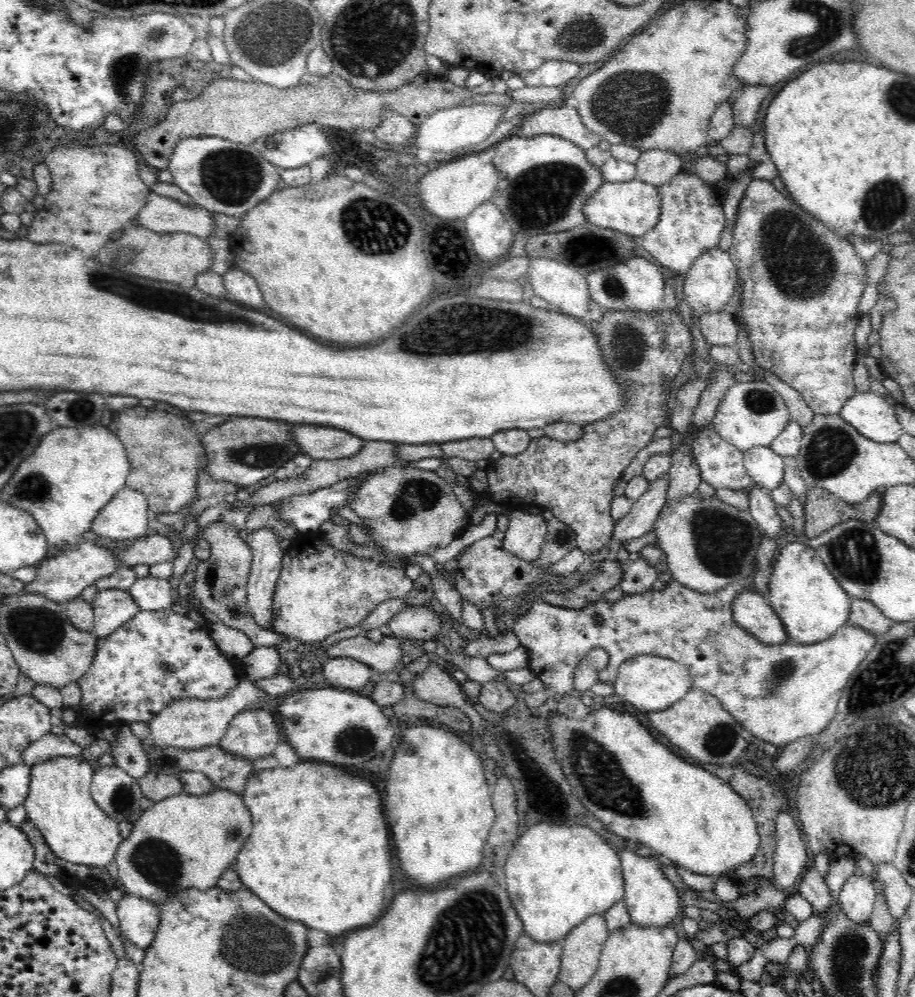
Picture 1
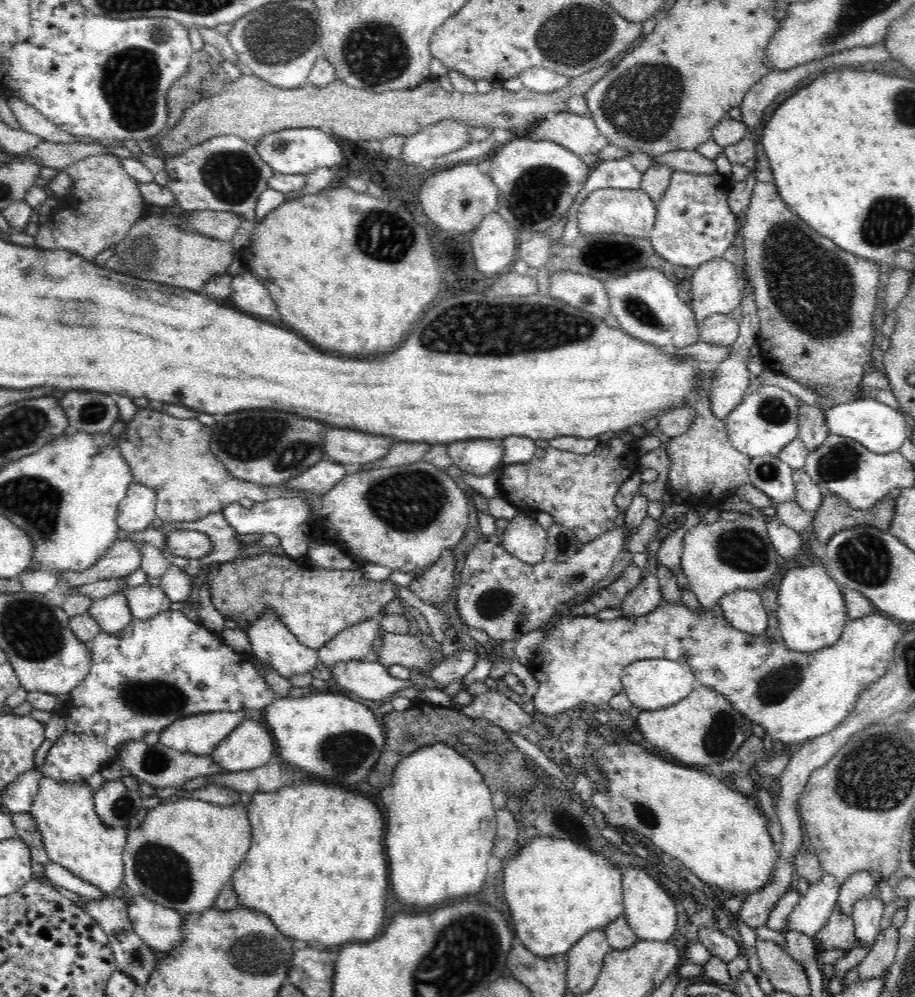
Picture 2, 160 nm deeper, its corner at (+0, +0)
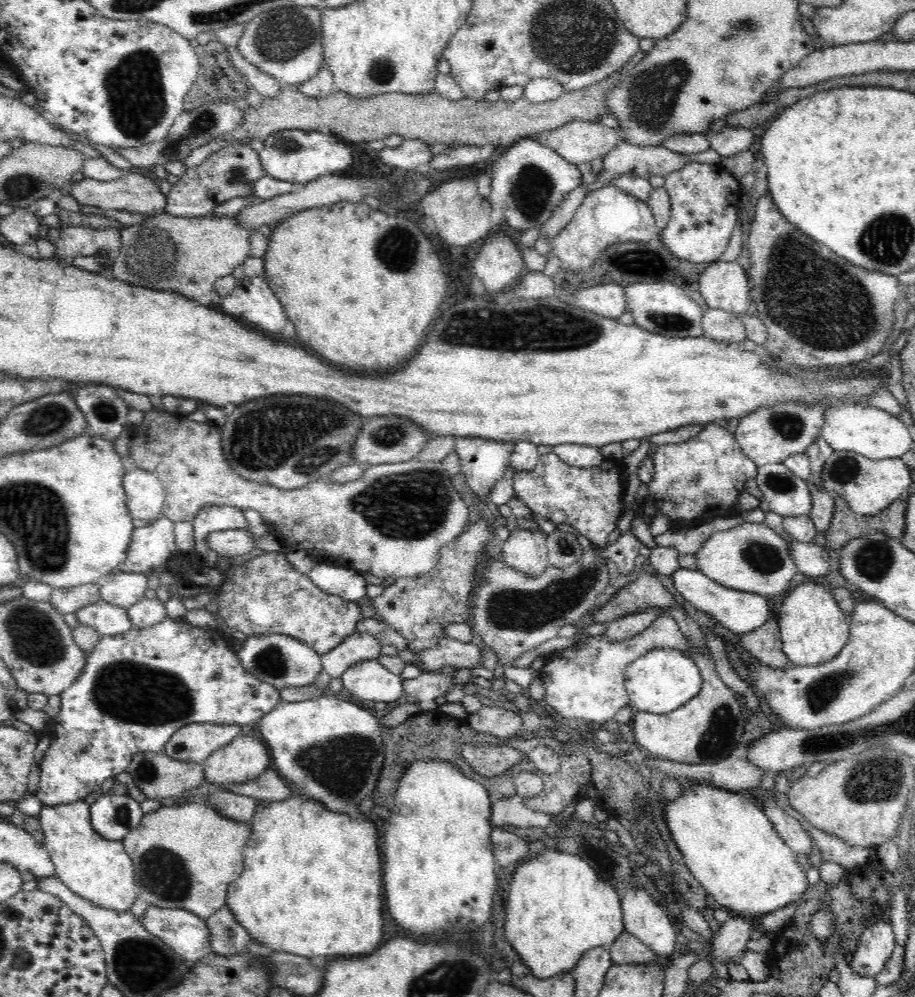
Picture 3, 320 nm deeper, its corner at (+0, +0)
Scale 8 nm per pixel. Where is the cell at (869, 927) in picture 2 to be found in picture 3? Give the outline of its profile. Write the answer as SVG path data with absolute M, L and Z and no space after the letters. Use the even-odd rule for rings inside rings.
M875 923L860 934L858 948L849 963L861 978L875 978L884 970L896 946L894 930L888 923Z

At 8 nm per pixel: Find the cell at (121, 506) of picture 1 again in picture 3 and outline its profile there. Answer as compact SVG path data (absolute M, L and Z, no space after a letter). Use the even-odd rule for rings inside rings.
M134 467L123 478L128 511L137 523L147 523L163 514L165 492L164 485L144 469Z

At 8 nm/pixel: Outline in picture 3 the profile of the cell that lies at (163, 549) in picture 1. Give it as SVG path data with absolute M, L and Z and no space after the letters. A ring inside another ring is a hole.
M226 529L212 532L208 536L208 547L214 551L216 556L238 556L246 554L254 547L254 535L250 529Z

